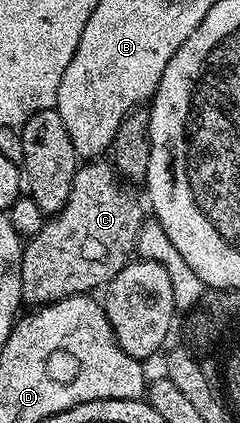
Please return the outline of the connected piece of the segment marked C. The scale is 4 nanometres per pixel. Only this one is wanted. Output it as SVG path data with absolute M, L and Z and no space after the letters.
M91 159L80 164L63 210L44 220L47 222L32 235L31 242L23 245L21 295L24 306L51 305L66 297L94 294L132 260L134 253L131 252L143 229L145 205L127 185L130 184L115 172L110 160Z

